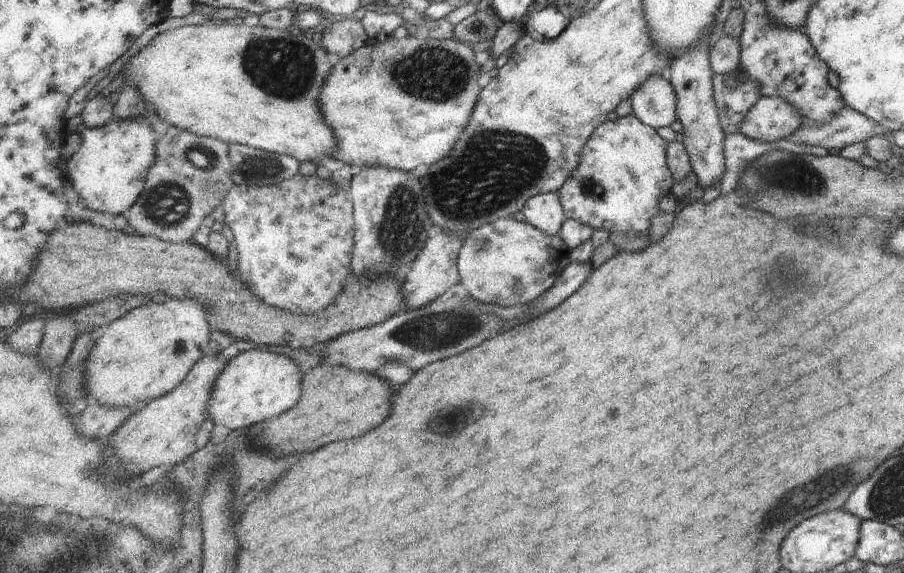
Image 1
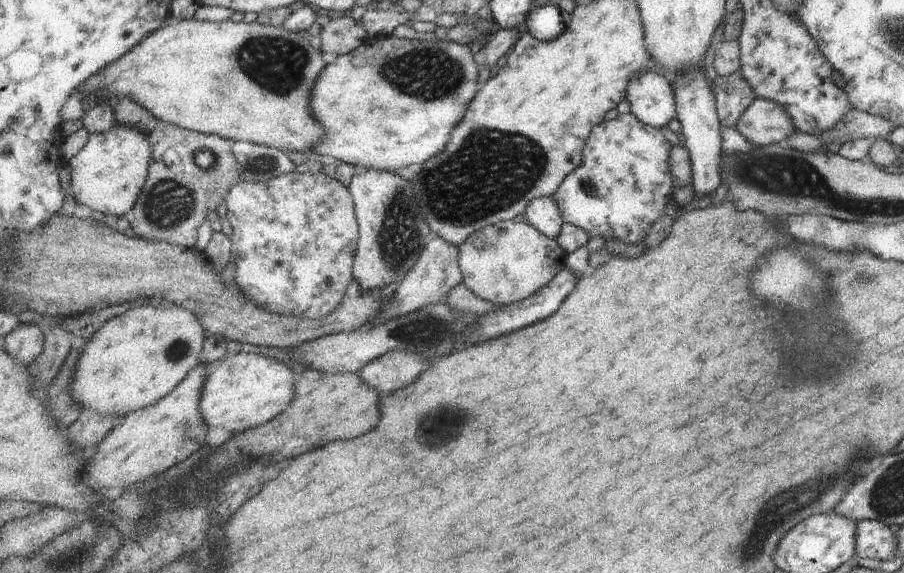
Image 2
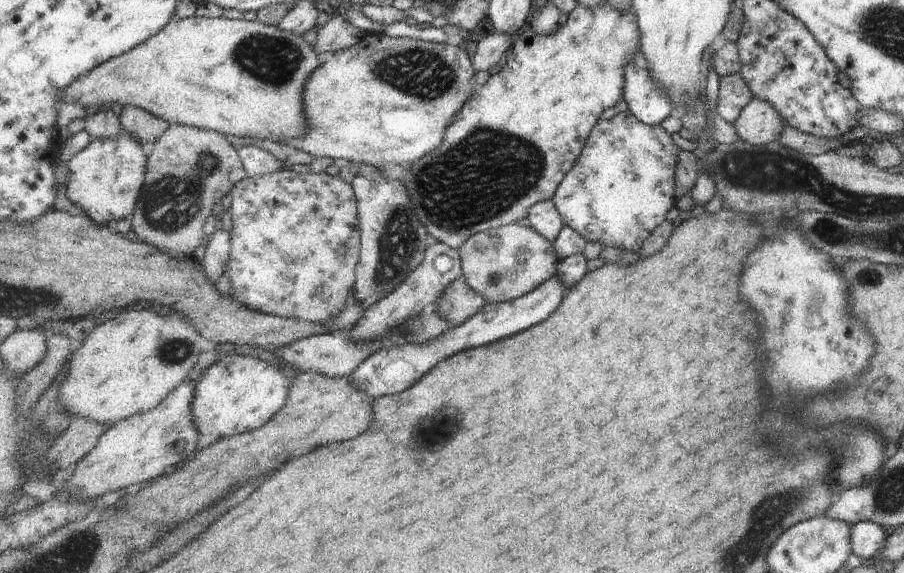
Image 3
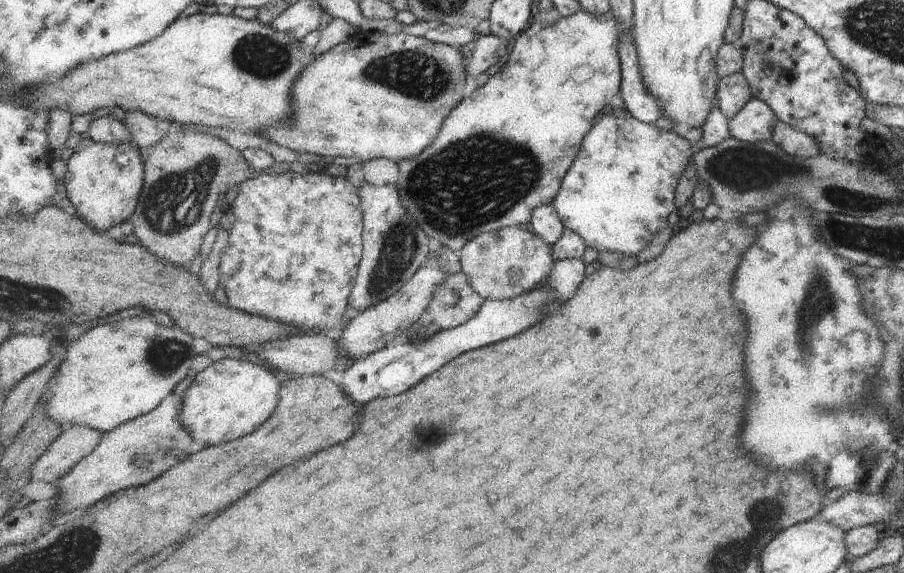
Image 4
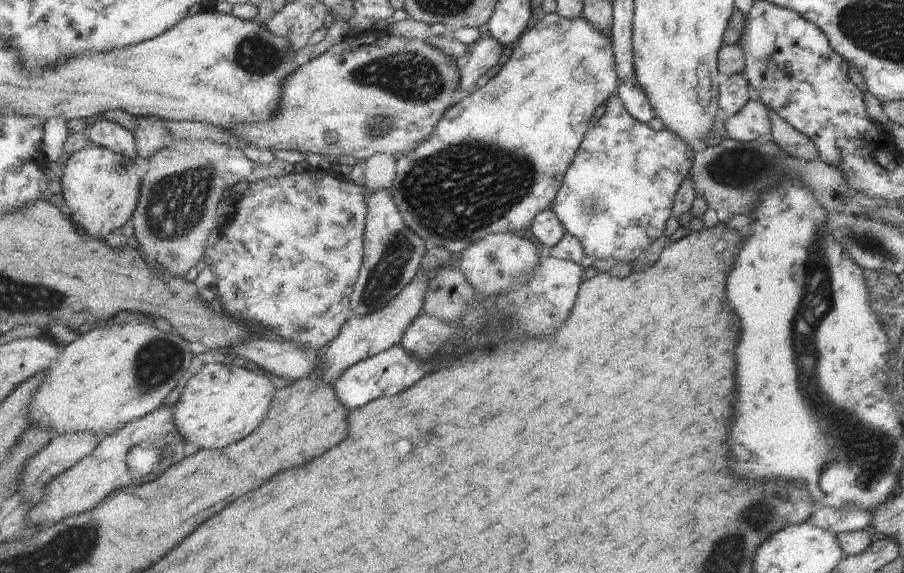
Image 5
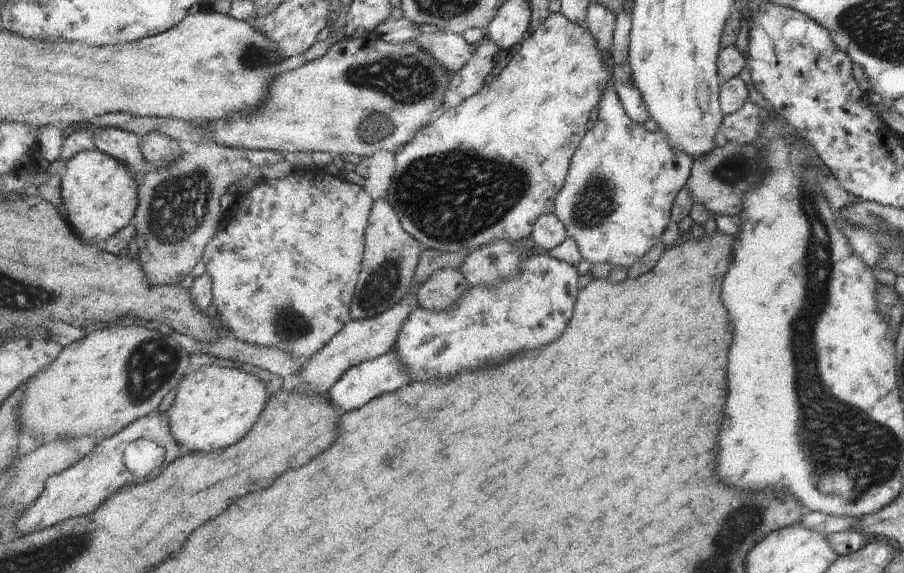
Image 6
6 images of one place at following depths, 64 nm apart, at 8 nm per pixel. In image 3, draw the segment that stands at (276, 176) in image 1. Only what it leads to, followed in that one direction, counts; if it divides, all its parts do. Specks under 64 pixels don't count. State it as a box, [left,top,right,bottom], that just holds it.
[238,144,285,178]

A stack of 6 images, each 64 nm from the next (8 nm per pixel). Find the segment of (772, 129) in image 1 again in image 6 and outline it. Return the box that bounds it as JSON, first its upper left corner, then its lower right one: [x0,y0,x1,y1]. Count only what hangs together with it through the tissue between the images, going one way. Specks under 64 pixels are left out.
[721,100,763,146]

